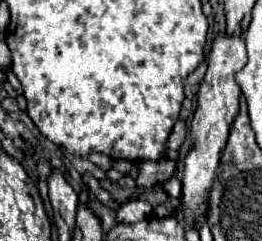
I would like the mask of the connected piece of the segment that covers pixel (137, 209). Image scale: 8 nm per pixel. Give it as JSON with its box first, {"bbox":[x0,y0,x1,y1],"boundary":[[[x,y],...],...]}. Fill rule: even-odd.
{"bbox":[116,200,152,224],"boundary":[[[130,200],[126,204],[122,204],[116,212],[116,222],[124,224],[124,222],[140,222],[144,216],[148,216],[152,212],[152,204],[146,200]]]}

